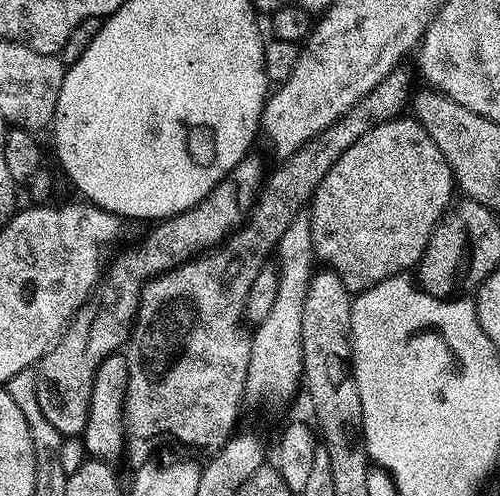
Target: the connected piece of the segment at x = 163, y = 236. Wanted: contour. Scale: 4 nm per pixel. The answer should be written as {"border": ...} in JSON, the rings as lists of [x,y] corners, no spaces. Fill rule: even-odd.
{"border":[[[246,157],[239,161],[239,165],[235,165],[235,169],[231,169],[231,173],[226,175],[225,180],[218,185],[218,187],[211,192],[201,203],[197,203],[189,211],[183,211],[180,215],[172,215],[170,219],[162,219],[145,235],[145,240],[142,243],[137,243],[130,249],[127,255],[121,255],[114,261],[113,265],[104,272],[103,278],[100,283],[93,289],[92,295],[89,296],[89,300],[86,301],[80,309],[77,311],[77,315],[69,323],[69,328],[63,333],[63,337],[57,342],[54,347],[51,348],[48,353],[41,358],[40,363],[36,364],[35,370],[37,372],[37,392],[39,393],[39,409],[43,409],[43,417],[47,417],[47,421],[51,423],[59,431],[62,437],[77,437],[84,432],[87,421],[89,420],[89,406],[91,405],[91,393],[93,392],[93,382],[95,381],[95,373],[99,369],[99,365],[107,357],[118,354],[124,348],[125,342],[129,340],[129,328],[133,325],[133,318],[137,316],[137,305],[141,300],[141,289],[143,284],[161,275],[164,271],[169,271],[172,267],[177,267],[181,263],[186,263],[188,259],[193,258],[194,255],[200,255],[201,252],[209,250],[211,247],[217,246],[218,243],[224,243],[246,219],[249,218],[249,213],[253,209],[254,203],[257,201],[257,196],[260,195],[263,186],[263,174],[261,175],[261,163],[254,157]]]}

